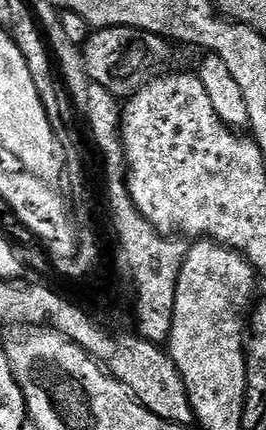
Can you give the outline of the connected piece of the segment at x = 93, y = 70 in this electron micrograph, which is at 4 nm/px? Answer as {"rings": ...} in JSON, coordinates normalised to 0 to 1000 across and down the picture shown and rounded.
{"rings":[[[380,63],[346,70],[305,116],[331,184],[410,207],[436,226],[504,221],[568,184],[662,153],[662,112],[643,93],[496,63]]]}

